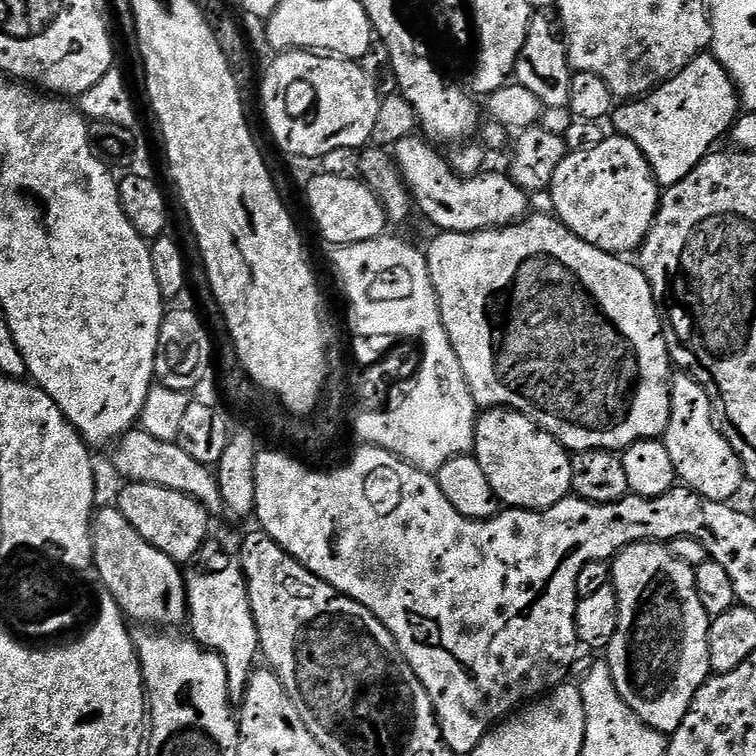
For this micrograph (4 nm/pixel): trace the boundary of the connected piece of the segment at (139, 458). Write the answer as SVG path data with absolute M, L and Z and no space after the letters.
M143 430L125 432L115 445L116 453L112 460L116 468L125 477L125 481L134 484L153 484L166 490L178 490L198 501L210 514L224 512L222 490L216 481L215 471L202 462L194 462L186 450L182 450L173 441L159 440L154 434L146 434Z

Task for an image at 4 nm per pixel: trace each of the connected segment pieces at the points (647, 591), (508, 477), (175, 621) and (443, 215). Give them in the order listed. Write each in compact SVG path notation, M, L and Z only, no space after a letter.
M660 542L631 544L628 548L624 548L616 553L610 567L612 570L610 583L618 594L618 630L614 630L614 638L608 643L606 663L610 666L610 674L614 674L614 686L618 686L618 694L622 694L622 698L630 706L630 710L634 710L634 714L638 714L638 718L642 718L642 722L646 722L654 730L671 734L678 730L678 726L682 726L682 718L686 718L686 714L690 710L698 690L707 682L712 672L712 667L710 666L710 646L708 645L710 617L708 611L702 606L702 598L698 598L695 571L686 562L674 558L671 547L665 546Z
M489 408L477 415L474 455L501 505L508 508L543 510L567 500L572 492L568 449L513 408Z
M101 507L92 518L92 546L98 574L106 589L118 602L129 621L152 624L156 630L176 630L187 621L188 591L181 565L162 550L150 546L130 522L126 522L119 507Z
M413 134L395 141L396 165L404 175L415 205L424 211L440 232L484 232L487 228L505 228L529 215L529 193L524 192L511 175L481 170L476 176L459 176L451 163L431 148L423 135Z

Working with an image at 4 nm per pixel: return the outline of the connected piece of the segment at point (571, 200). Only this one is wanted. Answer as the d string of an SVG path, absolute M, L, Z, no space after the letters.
M612 134L609 140L604 140L593 148L584 148L581 152L569 151L562 166L554 170L554 182L550 191L554 200L556 219L590 246L613 254L635 253L639 249L656 220L656 211L660 208L662 195L662 189L657 184L642 150L619 134Z

